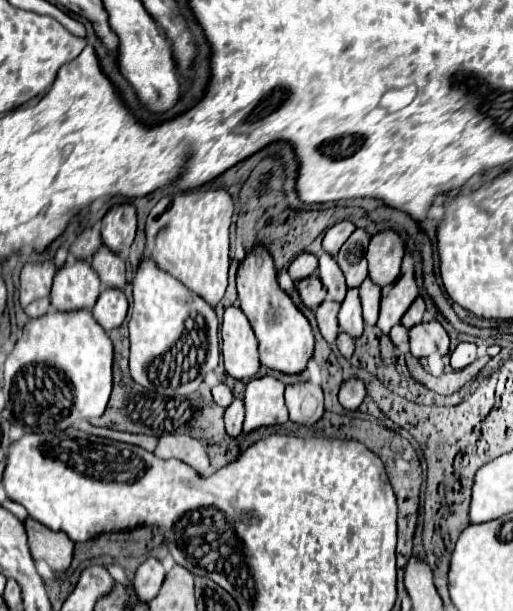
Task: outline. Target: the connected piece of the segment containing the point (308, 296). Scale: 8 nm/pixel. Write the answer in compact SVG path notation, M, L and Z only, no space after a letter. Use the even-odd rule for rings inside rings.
M317 276L303 278L297 284L297 292L299 292L299 300L305 308L317 308L325 300L325 290L323 290L323 284L319 282Z

